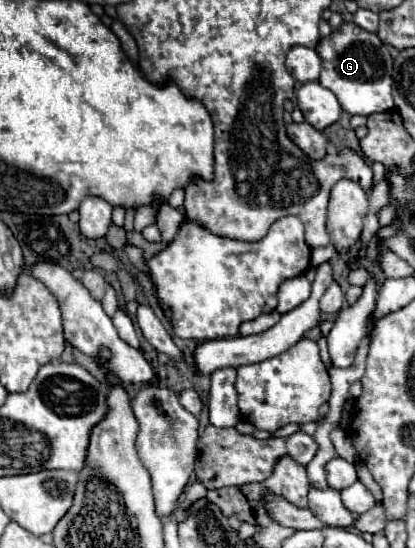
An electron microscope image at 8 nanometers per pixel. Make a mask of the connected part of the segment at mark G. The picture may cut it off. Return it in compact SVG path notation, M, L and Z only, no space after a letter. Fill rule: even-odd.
M341 23L329 37L323 37L315 47L321 59L319 83L335 93L343 111L349 115L369 117L393 109L391 71L393 59L389 47L375 35L355 23Z

